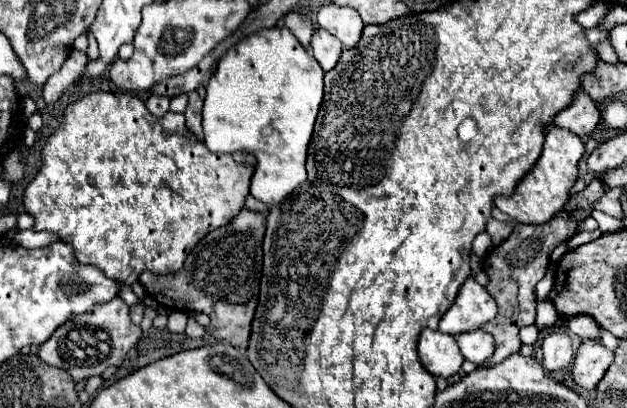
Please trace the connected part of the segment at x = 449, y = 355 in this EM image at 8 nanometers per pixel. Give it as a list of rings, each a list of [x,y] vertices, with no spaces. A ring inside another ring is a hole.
[[[425,329],[419,337],[417,351],[419,351],[421,365],[435,377],[447,379],[447,377],[459,373],[459,369],[461,369],[463,355],[459,353],[455,337],[451,337],[447,333]]]

